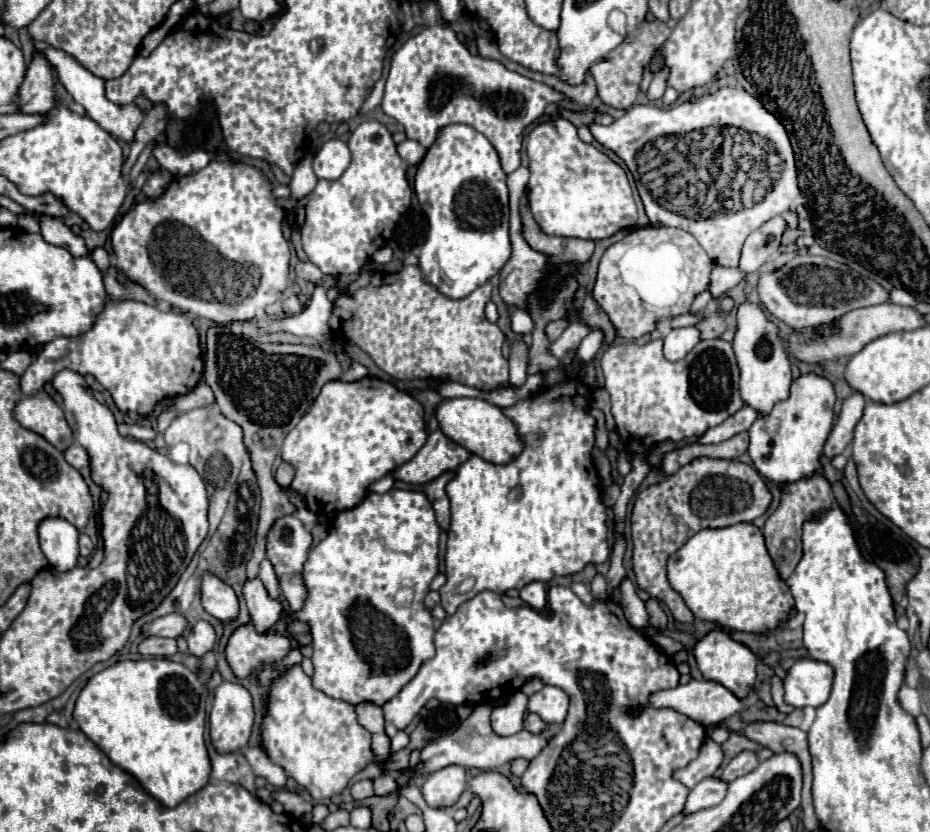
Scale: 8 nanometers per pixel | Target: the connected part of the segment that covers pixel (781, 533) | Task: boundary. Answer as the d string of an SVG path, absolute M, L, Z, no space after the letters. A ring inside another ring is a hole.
M814 475L808 479L800 479L796 483L782 485L782 497L776 511L766 519L762 527L762 535L766 541L766 549L778 569L780 579L788 579L796 569L802 557L802 525L818 511L828 511L834 505L834 495L830 483L822 475Z

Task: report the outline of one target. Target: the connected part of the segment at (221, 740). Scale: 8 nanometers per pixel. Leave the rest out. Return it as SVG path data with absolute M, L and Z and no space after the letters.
M222 681L214 689L214 703L210 709L210 739L212 745L216 747L218 753L230 753L230 751L240 751L248 745L250 733L254 725L254 707L252 707L252 697L246 687L240 683L232 681Z

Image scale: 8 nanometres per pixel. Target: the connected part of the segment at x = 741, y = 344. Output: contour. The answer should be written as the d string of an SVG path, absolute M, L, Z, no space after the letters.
M742 303L738 307L738 329L734 335L734 353L740 367L740 397L750 405L758 417L772 411L774 403L788 399L790 395L790 359L784 355L784 345L778 337L778 329L770 323L764 311L754 303Z

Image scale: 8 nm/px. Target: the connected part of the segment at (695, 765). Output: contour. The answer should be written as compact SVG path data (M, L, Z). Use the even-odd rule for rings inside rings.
M706 739L702 743L702 747L700 747L700 755L692 763L688 763L686 767L674 771L672 777L692 789L702 779L716 775L718 769L720 769L720 763L722 763L722 749L720 749L720 745L714 743L712 739Z

